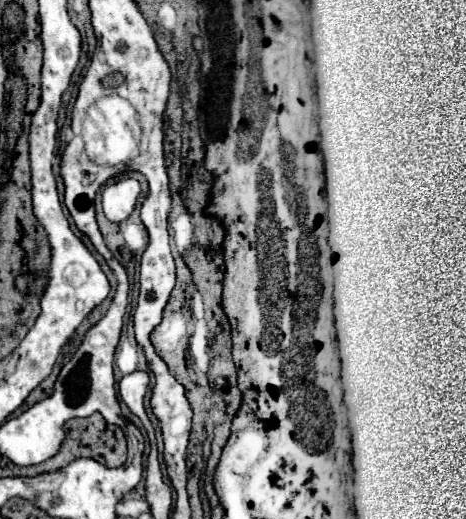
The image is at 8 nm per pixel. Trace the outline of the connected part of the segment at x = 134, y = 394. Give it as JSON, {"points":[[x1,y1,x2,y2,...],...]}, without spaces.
{"points":[[133,372,127,374,121,382,119,382,119,396,121,400,131,408,133,414,137,414,143,422,145,428,153,428,147,412,145,412,145,394,149,390,149,374,147,372]]}

